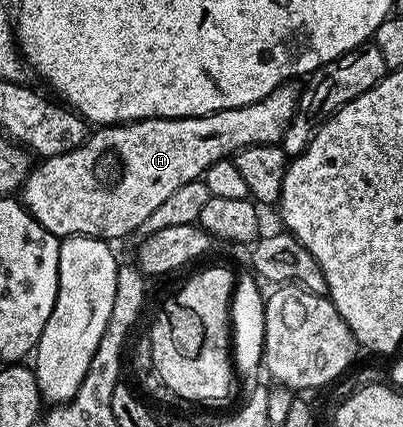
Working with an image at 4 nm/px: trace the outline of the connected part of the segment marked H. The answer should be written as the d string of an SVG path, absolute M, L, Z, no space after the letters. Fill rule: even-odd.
M287 82L281 84L276 90L272 90L272 94L268 94L260 102L252 102L248 106L240 106L239 108L220 110L207 116L185 116L182 120L177 120L176 118L131 120L128 124L108 124L99 127L97 130L91 131L90 139L85 140L80 146L76 146L76 150L72 150L68 154L45 157L40 163L31 167L30 174L26 178L26 183L20 189L21 203L26 205L26 209L36 218L36 222L40 222L40 226L44 226L44 230L48 230L53 236L59 238L68 236L91 236L97 240L115 242L114 240L128 235L129 232L137 233L141 229L142 223L148 218L148 214L152 214L152 210L156 210L156 206L162 205L169 196L176 194L176 190L180 190L180 186L184 186L193 180L203 179L208 170L208 166L233 157L234 153L239 152L241 148L246 148L249 144L281 145L283 134L288 130L288 126L293 122L294 117L299 115L300 105L302 103L302 89L303 85L301 83Z

